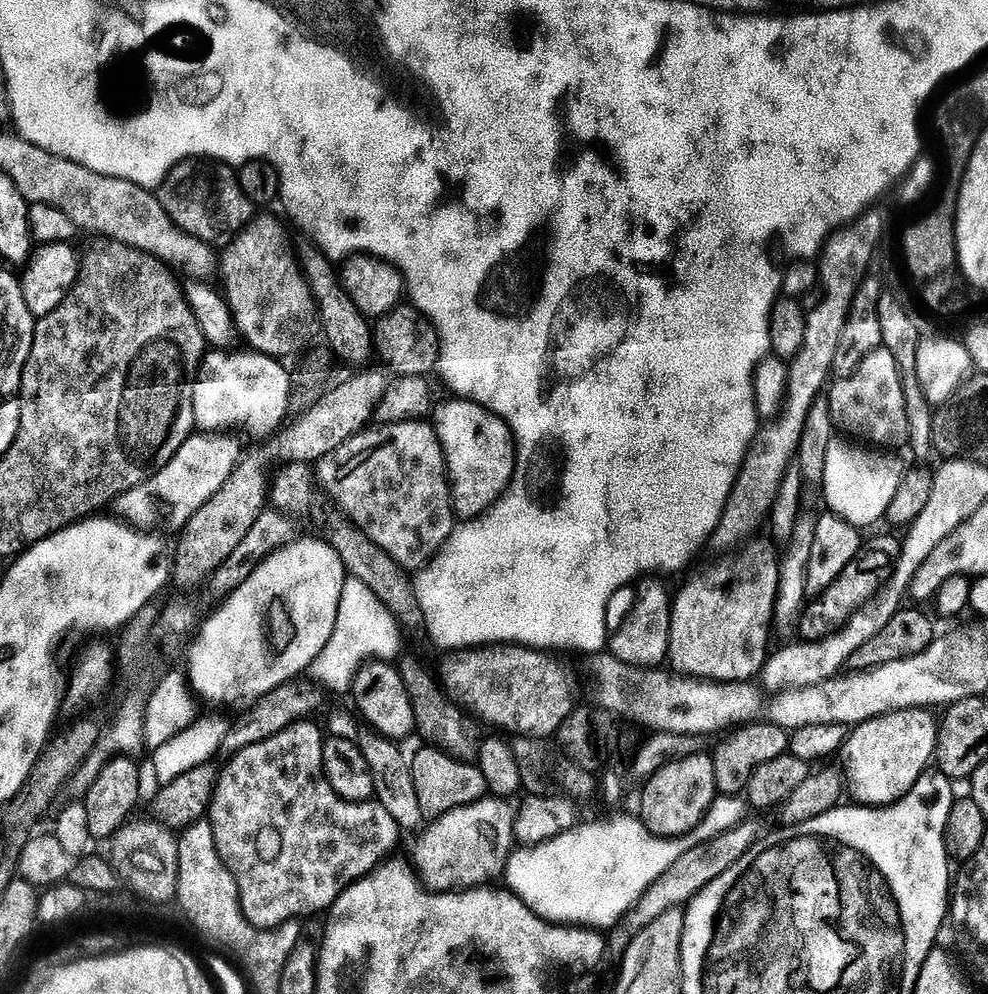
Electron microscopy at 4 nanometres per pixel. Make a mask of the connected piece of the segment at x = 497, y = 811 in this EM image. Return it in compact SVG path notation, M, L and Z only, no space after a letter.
M487 796L476 804L460 807L450 814L433 819L422 831L414 850L414 868L420 884L429 892L467 891L489 885L507 867L515 839L516 810L507 799Z

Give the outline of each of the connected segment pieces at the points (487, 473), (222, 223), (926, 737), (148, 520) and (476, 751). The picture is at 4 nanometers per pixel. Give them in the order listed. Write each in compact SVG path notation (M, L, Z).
M451 398L434 408L434 427L448 464L448 482L452 485L452 508L461 521L483 516L510 486L516 469L516 442L508 423L480 404L463 398Z
M207 158L182 160L174 165L168 172L168 177L160 183L158 195L162 210L170 214L177 228L186 226L190 220L190 235L202 241L212 238L208 236L217 236L218 239L227 241L238 235L254 215L254 206L240 189L237 169Z
M924 710L915 720L920 720L920 732L912 736L912 740L904 740L904 720L914 719L910 716L897 716L895 712L888 712L884 716L874 717L864 724L858 724L851 729L848 741L844 743L842 757L844 756L844 768L842 767L842 779L846 785L846 792L852 795L857 805L860 806L887 806L901 800L913 786L918 778L929 771L936 754L936 733L938 731L937 717L932 717L932 712Z
M193 434L158 474L124 497L120 497L114 506L126 514L132 506L141 504L142 508L134 508L130 512L131 516L136 518L137 527L145 528L144 526L170 521L173 533L179 533L192 516L229 480L241 456L242 451L238 448L237 439L233 437L226 436L226 444L220 444L220 436Z
M420 660L399 661L400 677L406 682L406 694L410 694L410 702L414 706L415 735L421 736L423 743L430 748L445 752L450 758L461 760L467 764L476 764L480 758L480 747L486 739L480 733L481 725L465 709L444 691L439 679L428 673L428 668Z

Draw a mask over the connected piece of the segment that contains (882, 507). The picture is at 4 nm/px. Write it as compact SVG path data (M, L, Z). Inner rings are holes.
M844 438L833 439L826 451L822 483L824 500L829 504L827 507L830 512L852 524L857 530L868 528L879 520L883 521L887 517L890 501L894 498L894 494L898 494L898 486L906 471L906 464L896 456L899 455L885 454L868 446L857 446Z

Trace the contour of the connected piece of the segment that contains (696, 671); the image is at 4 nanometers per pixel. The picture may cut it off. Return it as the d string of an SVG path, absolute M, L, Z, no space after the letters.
M737 555L731 564L720 564L717 568L709 570L705 576L696 576L680 593L675 593L672 605L672 629L670 630L670 646L668 647L667 659L672 660L671 667L679 675L695 677L699 681L723 682L723 681L755 681L764 671L764 663L770 655L768 648L768 631L772 628L772 615L777 615L779 594L779 578L781 563L772 564L772 560L741 560Z

